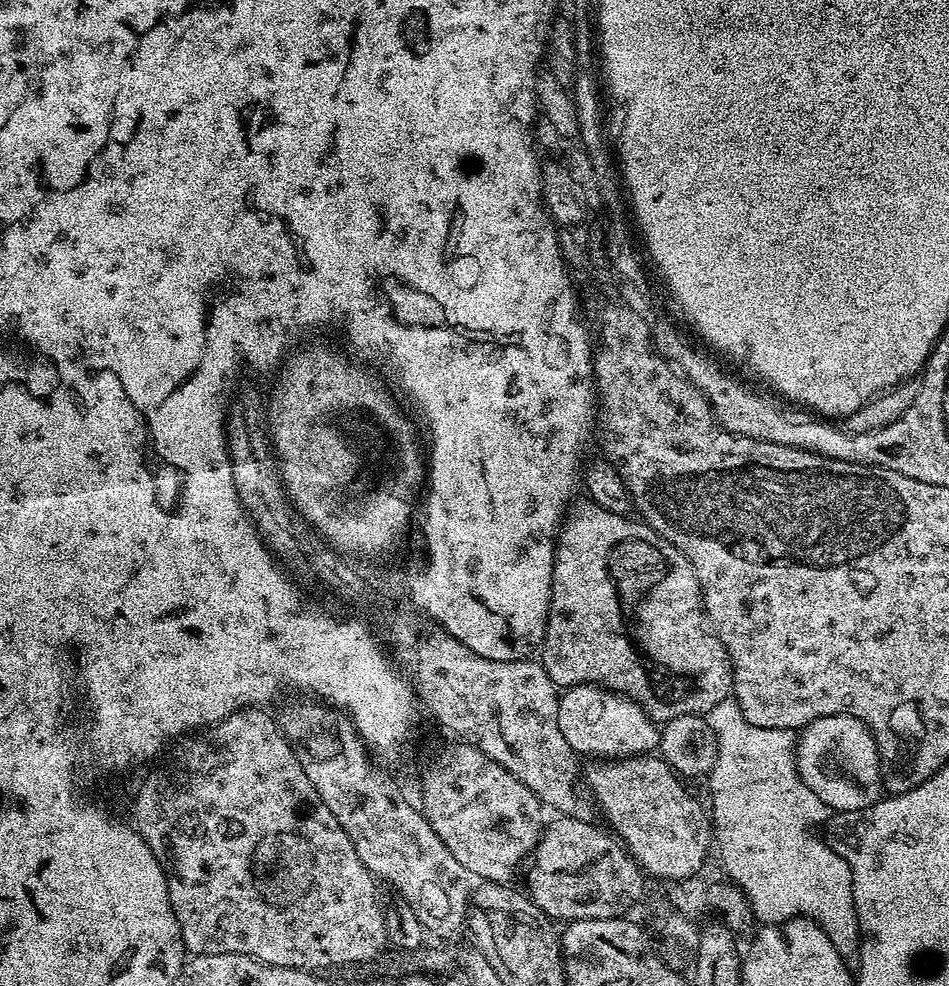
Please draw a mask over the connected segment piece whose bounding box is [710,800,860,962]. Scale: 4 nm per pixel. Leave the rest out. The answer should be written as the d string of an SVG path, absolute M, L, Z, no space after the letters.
M710 800L710 804L716 811L711 813L710 819L714 825L715 847L720 847L723 875L744 891L755 919L764 926L780 926L797 918L810 919L823 930L826 938L830 938L830 942L834 942L834 950L838 950L845 961L855 961L860 950L860 927L856 917L854 877L848 863L834 854L832 847L816 832L808 837L802 831L803 825L795 826L792 821L797 809L783 804L760 804L760 808L756 808L756 800L744 800L744 808L732 808L732 800Z

